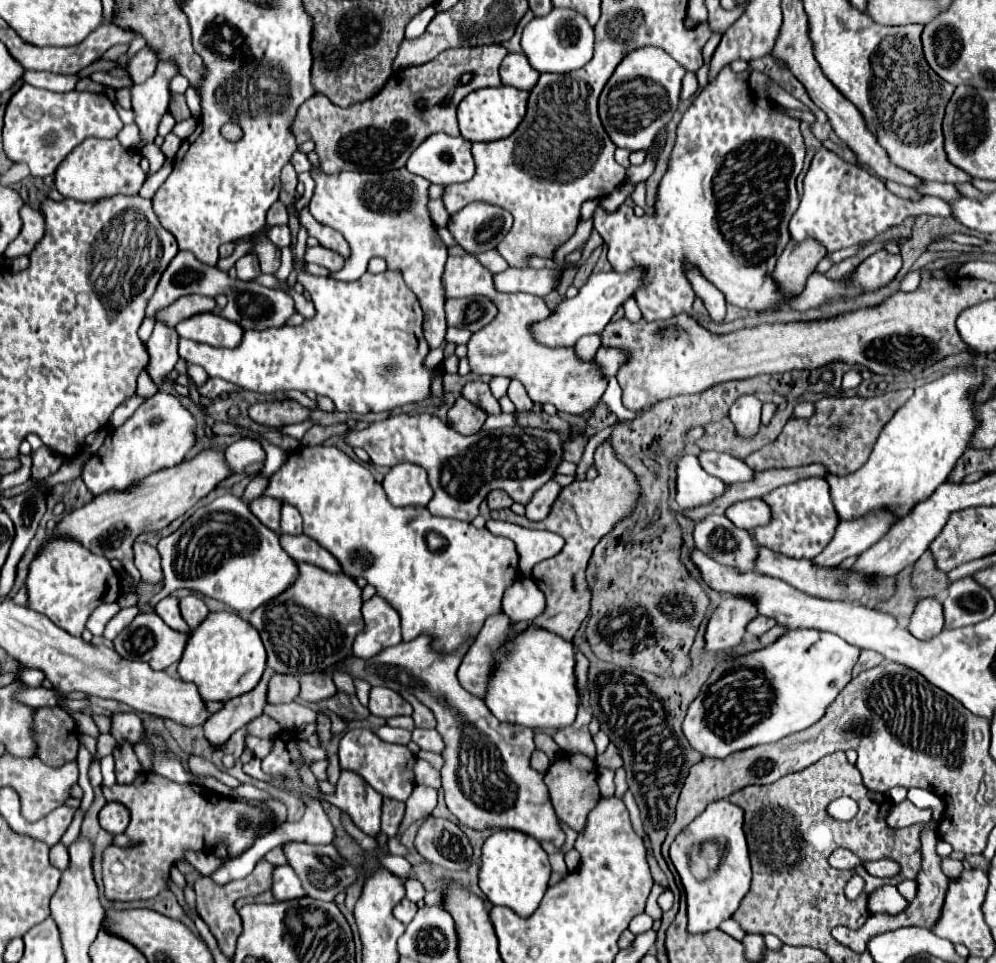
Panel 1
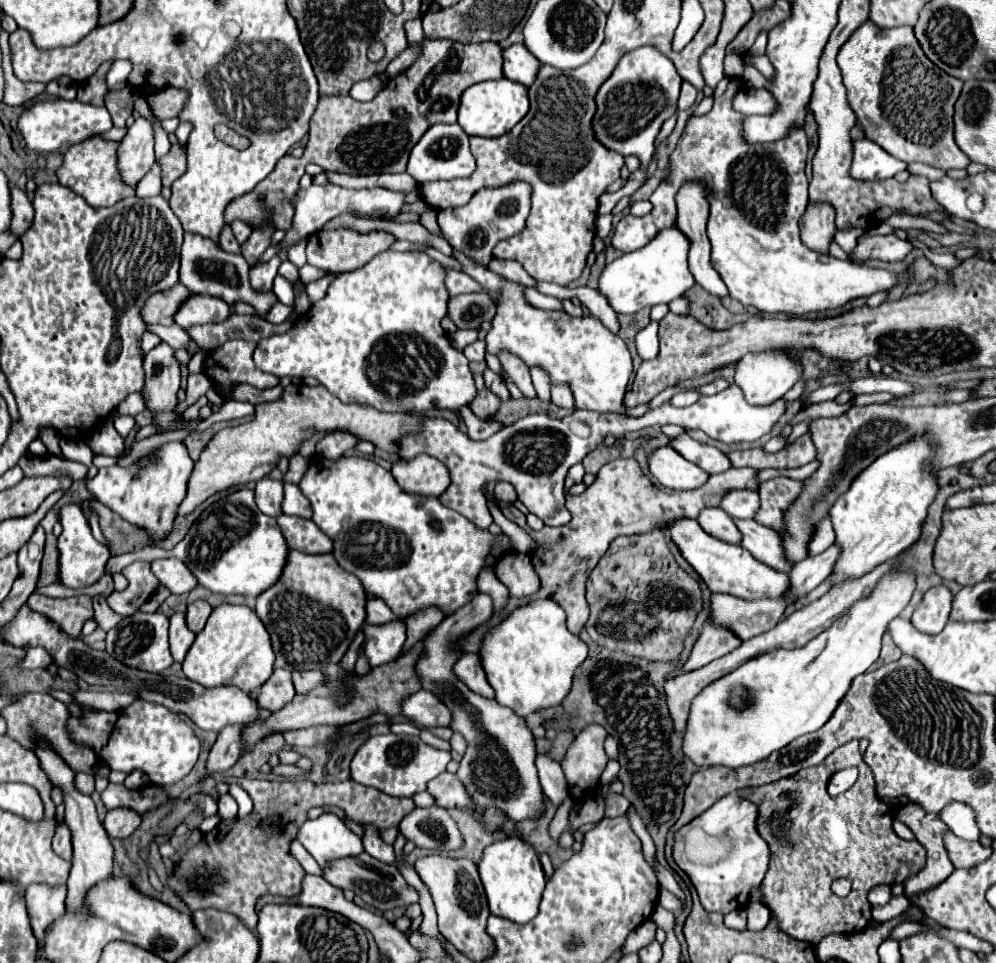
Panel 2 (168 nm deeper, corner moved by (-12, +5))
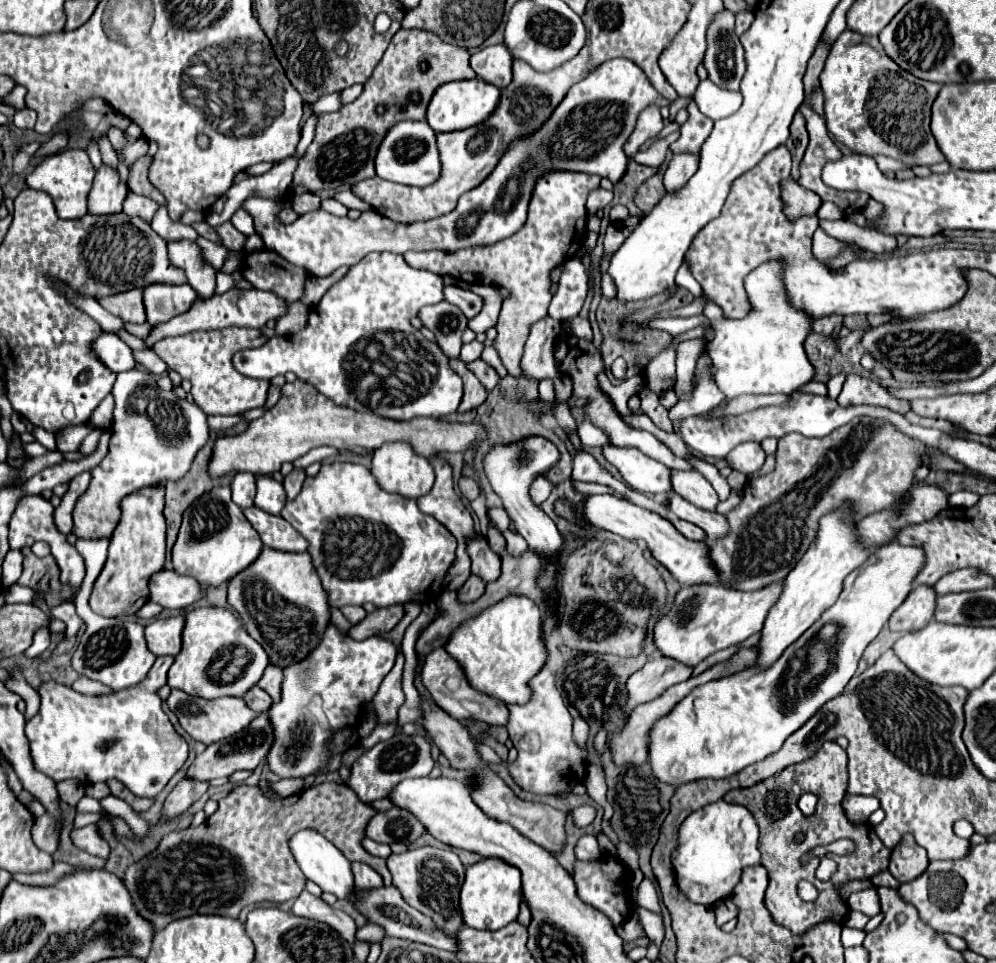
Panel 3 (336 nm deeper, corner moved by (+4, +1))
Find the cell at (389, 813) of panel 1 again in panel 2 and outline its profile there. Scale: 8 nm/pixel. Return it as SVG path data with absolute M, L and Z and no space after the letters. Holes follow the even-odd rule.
M232 778L234 782L240 782L242 788L250 794L254 802L254 810L246 818L236 818L232 822L218 822L214 830L208 834L202 834L200 842L192 846L180 862L174 864L172 874L168 876L168 888L192 910L202 908L216 908L230 914L240 916L248 928L256 928L258 914L254 910L256 900L264 894L280 894L280 896L298 896L302 890L302 880L306 876L300 862L290 854L290 842L296 838L300 826L308 820L308 810L314 806L338 806L346 812L348 818L354 822L366 826L372 824L376 828L390 828L398 826L398 822L414 808L412 798L392 798L384 796L382 792L376 792L374 788L364 788L356 784L354 780L346 782L326 782L326 784L314 784L310 780L298 780L298 782L268 782L268 780L248 780L248 778Z

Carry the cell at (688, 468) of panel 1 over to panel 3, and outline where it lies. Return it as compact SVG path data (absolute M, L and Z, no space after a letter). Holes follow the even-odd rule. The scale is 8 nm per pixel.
M604 446L604 456L618 468L624 482L634 490L650 494L666 494L672 490L670 468L642 454L638 448Z

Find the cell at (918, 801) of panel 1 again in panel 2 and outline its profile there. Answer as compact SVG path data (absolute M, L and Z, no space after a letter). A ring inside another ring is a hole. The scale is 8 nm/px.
M952 802L940 812L940 818L946 822L946 826L964 840L978 840L980 828L976 824L976 816L970 812L970 808L962 802Z

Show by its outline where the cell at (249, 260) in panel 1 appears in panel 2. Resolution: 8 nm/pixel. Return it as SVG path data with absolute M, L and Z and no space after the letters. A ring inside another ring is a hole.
M272 258L270 262L252 266L250 268L250 286L252 286L252 290L272 292L272 282L274 282L274 278L278 274L278 266L280 266L278 258Z

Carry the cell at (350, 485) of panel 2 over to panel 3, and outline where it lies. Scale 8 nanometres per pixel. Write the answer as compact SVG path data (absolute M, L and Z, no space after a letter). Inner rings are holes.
M322 464L316 476L304 480L302 492L286 502L282 518L308 540L308 552L312 554L322 586L328 590L328 602L334 608L346 604L362 606L366 602L372 602L376 608L386 608L392 604L436 600L444 590L444 576L448 576L448 568L456 560L456 538L448 528L436 522L436 518L422 514L414 498L384 492L372 478L372 472L360 464Z

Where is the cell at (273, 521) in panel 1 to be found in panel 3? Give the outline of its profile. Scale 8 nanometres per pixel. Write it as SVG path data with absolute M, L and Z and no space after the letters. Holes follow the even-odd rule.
M248 472L236 474L230 488L232 488L232 500L242 510L254 506L254 498L256 498L256 478L254 478L254 474L248 474Z

